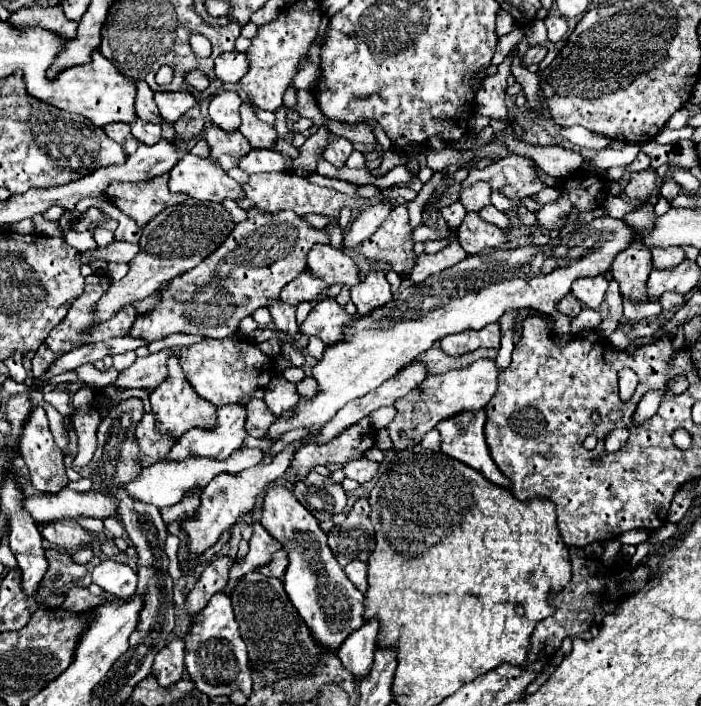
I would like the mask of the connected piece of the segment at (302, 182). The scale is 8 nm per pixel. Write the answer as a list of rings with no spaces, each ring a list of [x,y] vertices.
[[[264,172],[264,174],[252,174],[250,182],[244,186],[246,196],[242,200],[238,200],[240,208],[250,208],[250,206],[258,206],[260,210],[266,212],[280,212],[280,210],[294,210],[298,216],[306,216],[306,214],[324,214],[324,216],[332,216],[338,218],[342,206],[348,206],[350,210],[358,210],[364,204],[364,198],[350,198],[338,190],[332,188],[322,188],[322,186],[314,186],[310,184],[304,176],[296,176],[292,172]]]

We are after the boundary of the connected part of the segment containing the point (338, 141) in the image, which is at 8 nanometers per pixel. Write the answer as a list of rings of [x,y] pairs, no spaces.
[[[332,136],[334,140],[330,142],[330,146],[324,150],[324,160],[328,160],[332,166],[336,168],[342,168],[348,160],[348,156],[352,154],[352,142],[346,140],[346,138],[340,138],[340,136]]]

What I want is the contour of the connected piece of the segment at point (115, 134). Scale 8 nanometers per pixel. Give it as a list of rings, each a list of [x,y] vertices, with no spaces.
[[[110,124],[110,126],[104,128],[104,132],[106,132],[108,138],[112,138],[114,142],[118,142],[128,154],[132,154],[138,148],[138,140],[132,138],[128,124]]]

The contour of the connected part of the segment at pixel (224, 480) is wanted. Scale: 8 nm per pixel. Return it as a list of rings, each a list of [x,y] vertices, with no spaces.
[[[300,442],[290,444],[286,450],[282,450],[270,464],[260,464],[254,468],[248,468],[236,476],[232,474],[218,474],[218,478],[214,478],[204,490],[202,490],[202,502],[198,508],[198,516],[194,520],[186,520],[184,522],[184,530],[188,532],[188,546],[190,546],[190,560],[188,564],[196,564],[196,558],[208,550],[210,546],[214,546],[214,542],[218,542],[218,538],[222,536],[222,532],[230,530],[230,526],[236,524],[236,520],[244,514],[250,512],[256,506],[256,496],[276,478],[284,476],[284,472],[290,468],[292,462],[292,454],[300,448]]]

